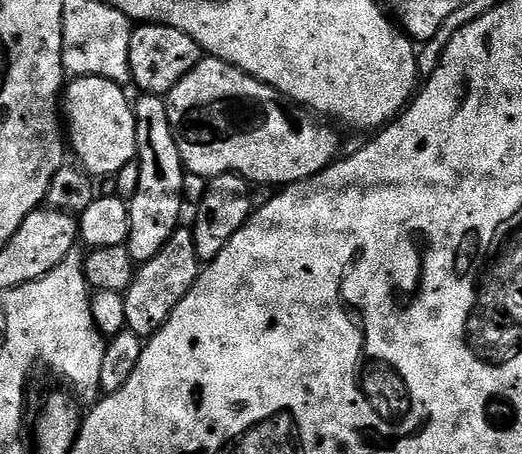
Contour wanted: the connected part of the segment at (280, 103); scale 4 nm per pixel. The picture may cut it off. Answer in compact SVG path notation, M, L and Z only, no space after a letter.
M210 55L204 56L203 60L197 63L197 67L193 67L193 71L189 71L189 75L185 75L185 79L181 79L181 83L177 83L177 87L173 87L173 91L166 94L165 100L169 111L169 123L173 127L173 135L177 139L177 151L183 160L183 168L186 172L199 175L204 179L220 177L226 173L235 173L238 177L243 177L248 183L254 183L255 185L286 187L296 185L299 181L317 175L340 156L339 137L327 126L330 124L324 123L318 116L308 112L306 108L289 103L286 97L276 93L273 87L261 83L256 77L250 77L248 73L242 73L237 67L219 61Z

